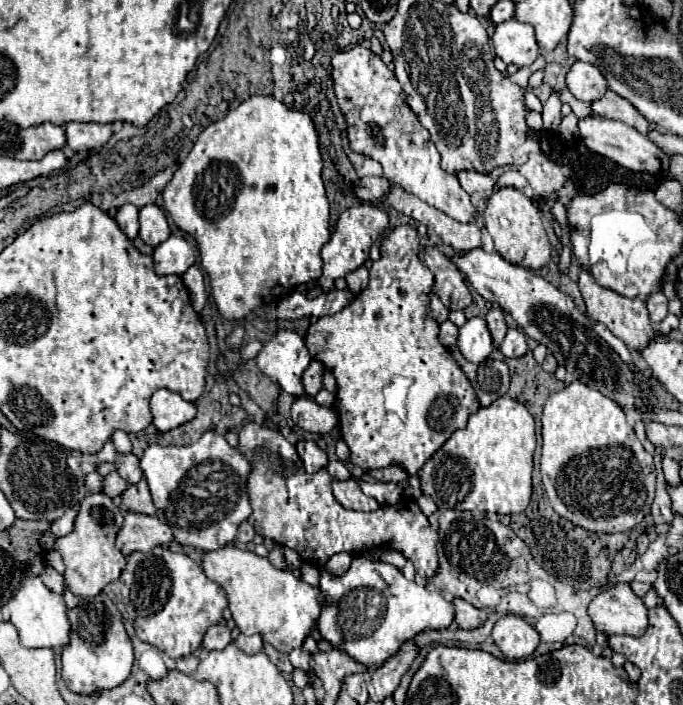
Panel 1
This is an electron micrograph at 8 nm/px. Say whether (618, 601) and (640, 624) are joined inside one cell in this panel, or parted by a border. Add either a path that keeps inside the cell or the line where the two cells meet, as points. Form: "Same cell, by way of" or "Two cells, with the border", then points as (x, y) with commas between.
Same cell, by way of (623, 616)

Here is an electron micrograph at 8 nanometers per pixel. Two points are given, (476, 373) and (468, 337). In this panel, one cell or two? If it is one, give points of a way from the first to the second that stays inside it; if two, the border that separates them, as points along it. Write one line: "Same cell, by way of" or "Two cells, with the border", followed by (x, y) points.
Two cells, with the border (458, 349), (459, 352), (461, 352), (461, 354), (469, 362), (480, 364), (481, 362), (484, 362), (486, 359), (488, 359)

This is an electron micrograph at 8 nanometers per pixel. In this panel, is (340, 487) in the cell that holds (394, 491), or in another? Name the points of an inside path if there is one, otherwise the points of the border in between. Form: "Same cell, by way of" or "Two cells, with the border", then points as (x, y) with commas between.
Two cells, with the border (353, 477), (354, 481), (358, 482), (359, 488), (367, 496), (375, 498), (380, 506)

